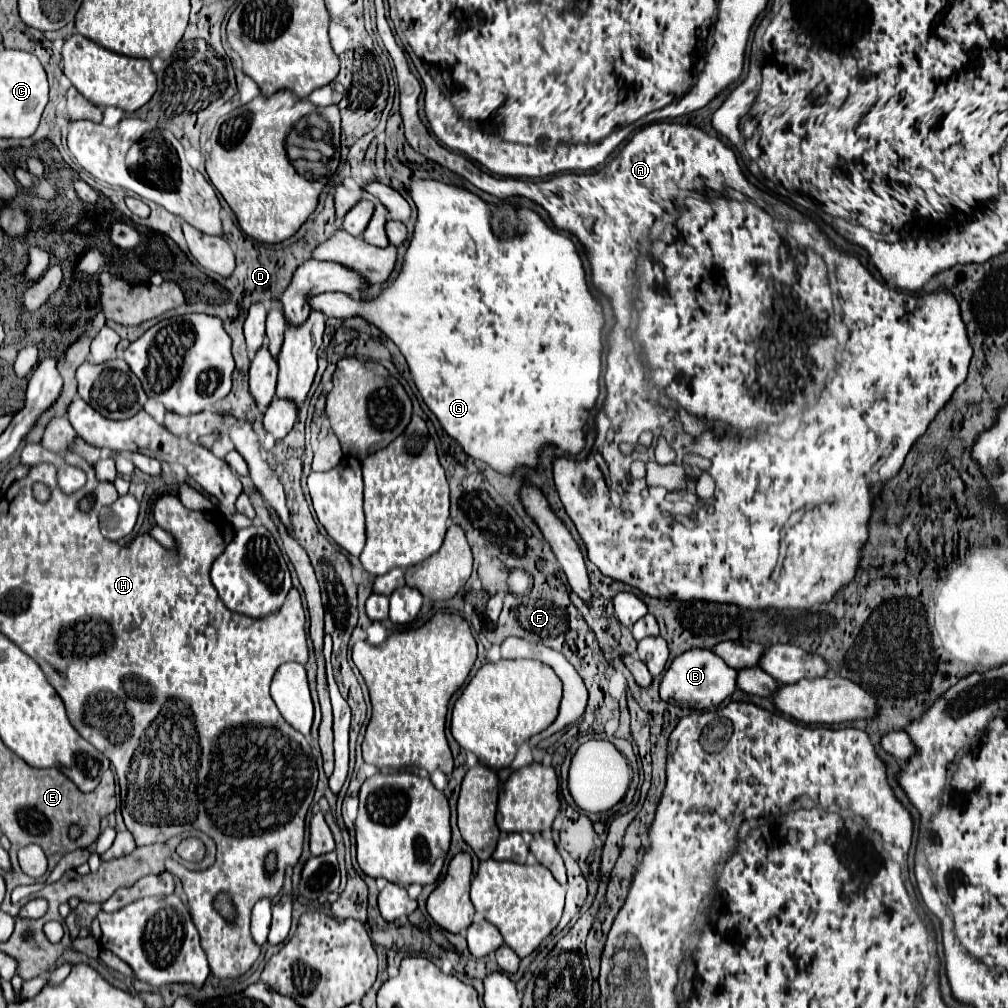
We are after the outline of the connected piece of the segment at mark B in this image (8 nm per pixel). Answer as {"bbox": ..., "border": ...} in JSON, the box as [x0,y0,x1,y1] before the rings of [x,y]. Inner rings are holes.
{"bbox":[659,648,737,710],"border":[[[693,648],[683,652],[671,662],[671,666],[667,668],[661,680],[659,692],[661,698],[669,704],[693,708],[693,710],[705,710],[711,706],[719,706],[727,696],[735,692],[735,678],[737,678],[737,670],[729,668],[719,656],[715,656],[709,650]]]}

